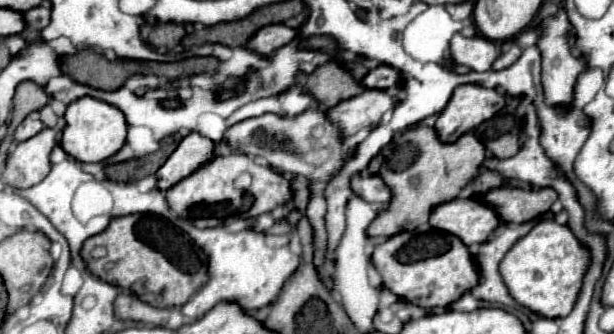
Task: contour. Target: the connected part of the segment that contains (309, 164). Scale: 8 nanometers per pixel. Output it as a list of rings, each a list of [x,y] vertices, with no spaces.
[[[307,108],[297,118],[281,118],[277,114],[263,114],[259,118],[243,120],[235,126],[231,126],[223,140],[223,150],[231,152],[243,152],[247,156],[261,156],[269,162],[269,166],[281,168],[287,174],[295,174],[301,178],[307,178],[311,184],[311,202],[307,206],[307,216],[311,220],[311,226],[315,228],[315,266],[321,268],[325,262],[325,198],[323,188],[325,184],[335,176],[335,172],[341,168],[345,158],[351,154],[351,150],[343,148],[343,140],[339,138],[337,128],[325,120],[325,110],[319,108]]]

